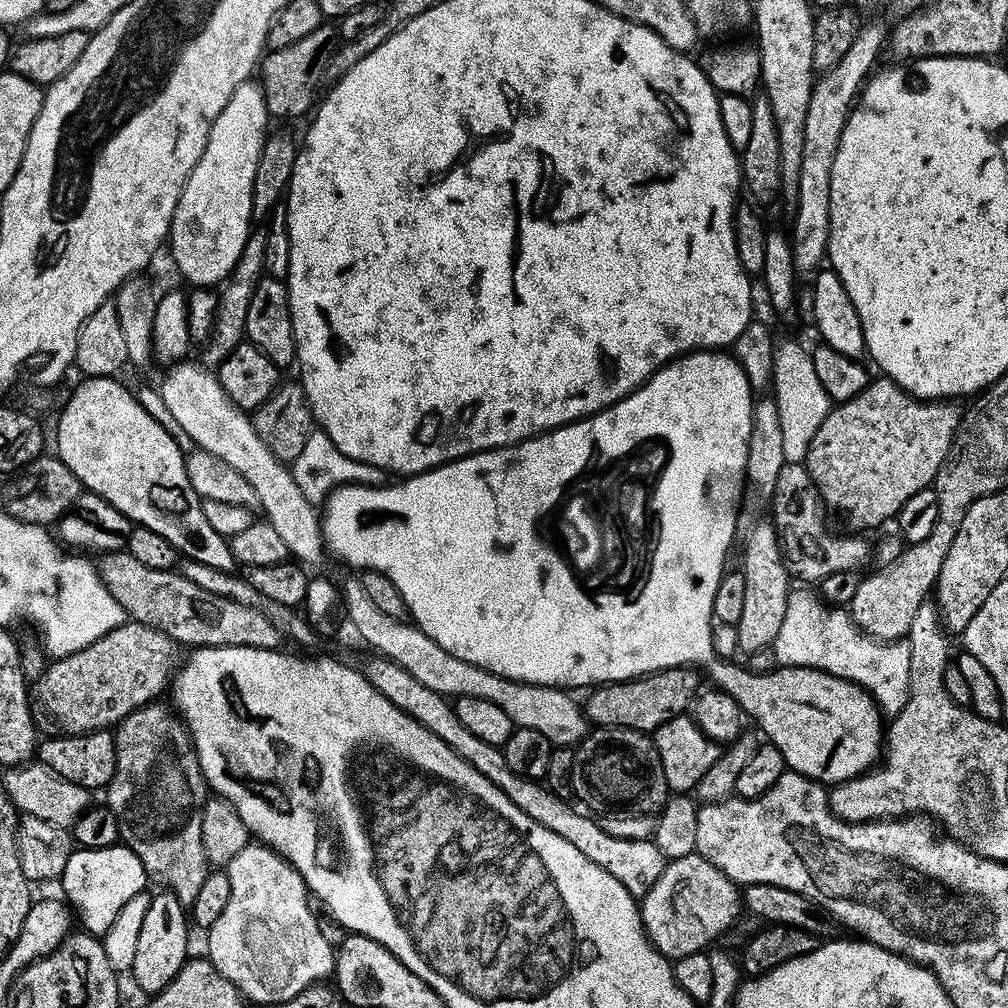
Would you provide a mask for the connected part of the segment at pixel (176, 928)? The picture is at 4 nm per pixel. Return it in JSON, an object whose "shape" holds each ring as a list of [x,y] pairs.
{"shape":[[[157,891],[150,902],[150,910],[146,910],[146,919],[142,921],[142,934],[138,934],[134,966],[130,969],[130,976],[136,979],[136,984],[142,991],[148,992],[147,994],[161,992],[178,974],[178,970],[182,970],[185,960],[190,956],[188,928],[190,929],[190,916],[185,905],[178,902],[173,892]]]}

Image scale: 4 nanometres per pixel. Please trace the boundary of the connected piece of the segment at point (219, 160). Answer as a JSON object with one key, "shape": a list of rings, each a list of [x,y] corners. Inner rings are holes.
{"shape":[[[252,78],[240,83],[238,90],[230,94],[230,102],[222,106],[222,114],[214,118],[206,142],[206,150],[202,150],[202,158],[198,158],[178,198],[178,206],[172,215],[172,227],[167,238],[167,243],[172,244],[172,260],[176,263],[177,270],[189,280],[192,286],[216,286],[216,283],[219,285],[227,281],[236,268],[238,258],[248,241],[250,225],[253,223],[254,170],[258,170],[258,158],[264,145],[264,137],[270,128],[268,123],[270,117],[266,110],[264,91]]]}

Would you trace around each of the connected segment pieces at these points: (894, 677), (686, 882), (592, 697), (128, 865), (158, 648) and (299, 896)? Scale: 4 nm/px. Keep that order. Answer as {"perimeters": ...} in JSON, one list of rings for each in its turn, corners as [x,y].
{"perimeters":[[[[796,587],[788,593],[782,627],[778,630],[778,638],[771,646],[777,655],[778,664],[785,668],[817,668],[826,674],[834,674],[838,678],[854,682],[872,695],[872,699],[880,705],[881,713],[889,717],[897,716],[902,706],[906,706],[910,695],[910,646],[907,639],[876,640],[865,634],[852,621],[847,607],[829,606],[815,591],[807,592],[804,589],[807,587]]],[[[699,852],[686,854],[686,858],[669,860],[662,874],[639,901],[640,921],[650,943],[663,956],[675,962],[686,955],[704,952],[742,912],[741,889],[718,866],[706,862]]],[[[695,667],[663,668],[657,672],[647,672],[632,680],[614,680],[610,684],[593,687],[587,693],[588,701],[583,701],[584,715],[589,725],[597,728],[629,728],[649,734],[655,733],[670,718],[685,715],[690,705],[701,691],[701,673]]],[[[117,842],[110,848],[77,847],[70,854],[70,862],[66,862],[66,870],[61,874],[58,884],[59,887],[64,887],[63,899],[74,909],[79,923],[80,920],[84,923],[81,924],[83,931],[100,938],[110,930],[110,926],[114,926],[118,910],[122,910],[122,906],[126,906],[126,902],[134,898],[134,894],[145,891],[146,877],[138,854],[131,852],[123,843]]],[[[129,619],[110,630],[102,638],[90,642],[82,650],[69,656],[62,656],[51,661],[48,673],[40,680],[40,704],[44,707],[44,716],[57,724],[61,733],[69,736],[80,736],[84,732],[99,732],[115,729],[121,720],[134,710],[151,704],[157,699],[160,691],[169,687],[178,668],[176,660],[178,645],[162,630],[154,630],[145,624]]],[[[249,842],[226,866],[230,878],[230,902],[222,910],[218,922],[207,929],[207,959],[240,991],[245,1001],[271,1006],[274,1002],[286,1002],[311,984],[327,981],[334,972],[334,946],[322,938],[318,922],[310,914],[310,895],[304,880],[294,866],[283,860],[274,849],[259,842]]]]}

